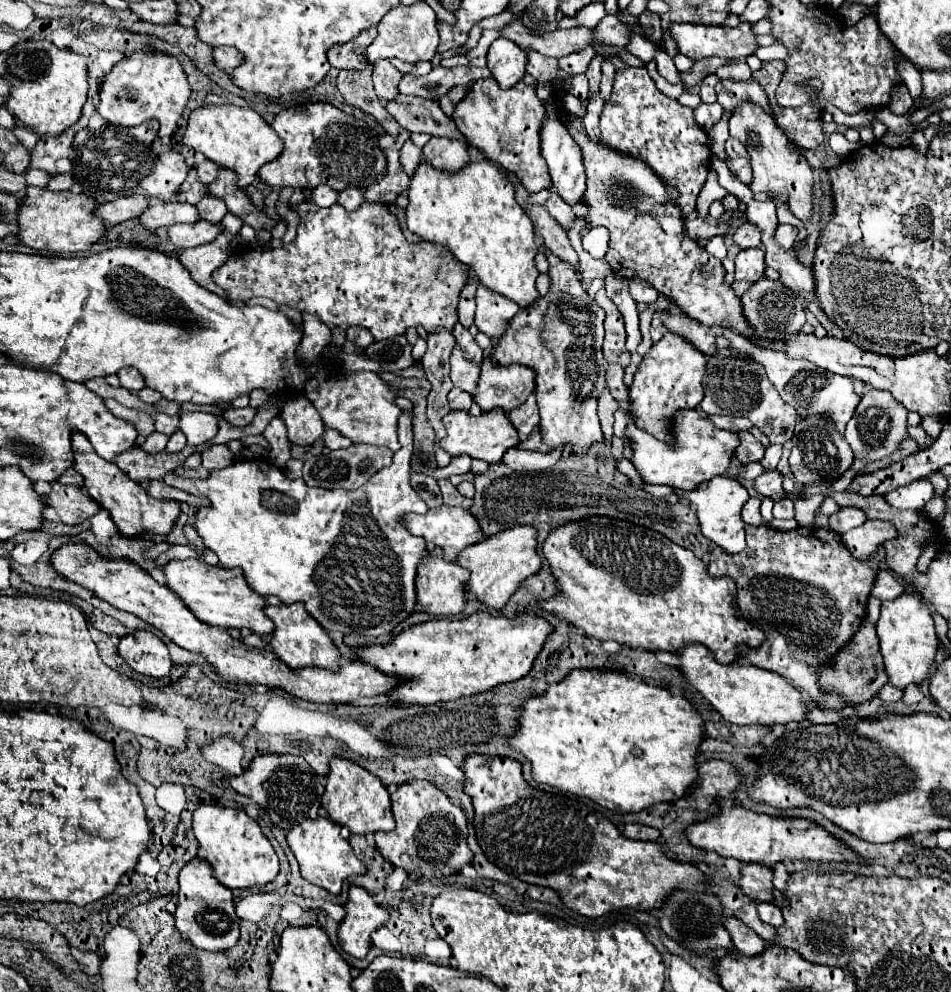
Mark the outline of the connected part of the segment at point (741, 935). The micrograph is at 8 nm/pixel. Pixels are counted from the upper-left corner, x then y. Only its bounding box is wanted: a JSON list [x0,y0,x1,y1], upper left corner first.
[723,917,765,955]

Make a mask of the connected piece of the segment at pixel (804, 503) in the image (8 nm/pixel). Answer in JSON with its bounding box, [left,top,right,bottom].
[794,495,823,527]

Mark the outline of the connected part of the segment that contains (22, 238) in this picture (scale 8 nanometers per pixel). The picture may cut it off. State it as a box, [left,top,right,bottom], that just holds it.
[17,187,105,253]

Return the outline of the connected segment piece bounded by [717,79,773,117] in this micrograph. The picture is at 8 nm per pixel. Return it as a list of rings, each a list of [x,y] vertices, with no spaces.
[[[723,79],[721,83],[725,85],[725,91],[719,95],[717,101],[725,113],[733,113],[741,103],[757,103],[757,105],[765,107],[765,113],[769,113],[773,117],[773,111],[769,111],[769,99],[767,99],[765,91],[753,79],[749,79],[749,81]]]

